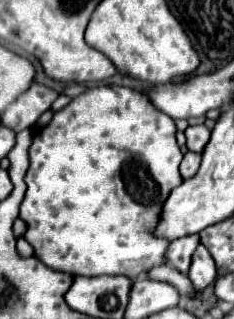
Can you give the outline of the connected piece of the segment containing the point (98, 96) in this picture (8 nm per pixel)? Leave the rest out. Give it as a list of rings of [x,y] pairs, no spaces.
[[[119,85],[91,87],[89,91],[75,97],[67,107],[57,111],[53,115],[51,123],[45,125],[33,137],[33,143],[29,147],[29,169],[27,169],[27,175],[25,175],[27,191],[25,191],[21,209],[19,209],[19,217],[27,223],[27,231],[25,231],[23,237],[33,245],[35,257],[39,257],[39,261],[43,261],[47,267],[51,267],[55,271],[61,271],[61,273],[69,273],[73,277],[77,277],[77,275],[83,275],[83,277],[125,275],[133,281],[153,267],[167,265],[167,249],[169,249],[171,241],[155,235],[155,229],[161,221],[161,211],[163,211],[163,205],[165,205],[171,189],[175,189],[183,183],[183,177],[179,173],[179,163],[181,163],[183,153],[177,145],[175,131],[177,131],[177,127],[175,127],[173,119],[167,117],[165,113],[159,113],[159,109],[155,109],[155,105],[151,105],[151,101],[147,101],[147,97],[143,97],[143,93],[139,93],[135,89],[129,89],[129,87],[119,87]]]

